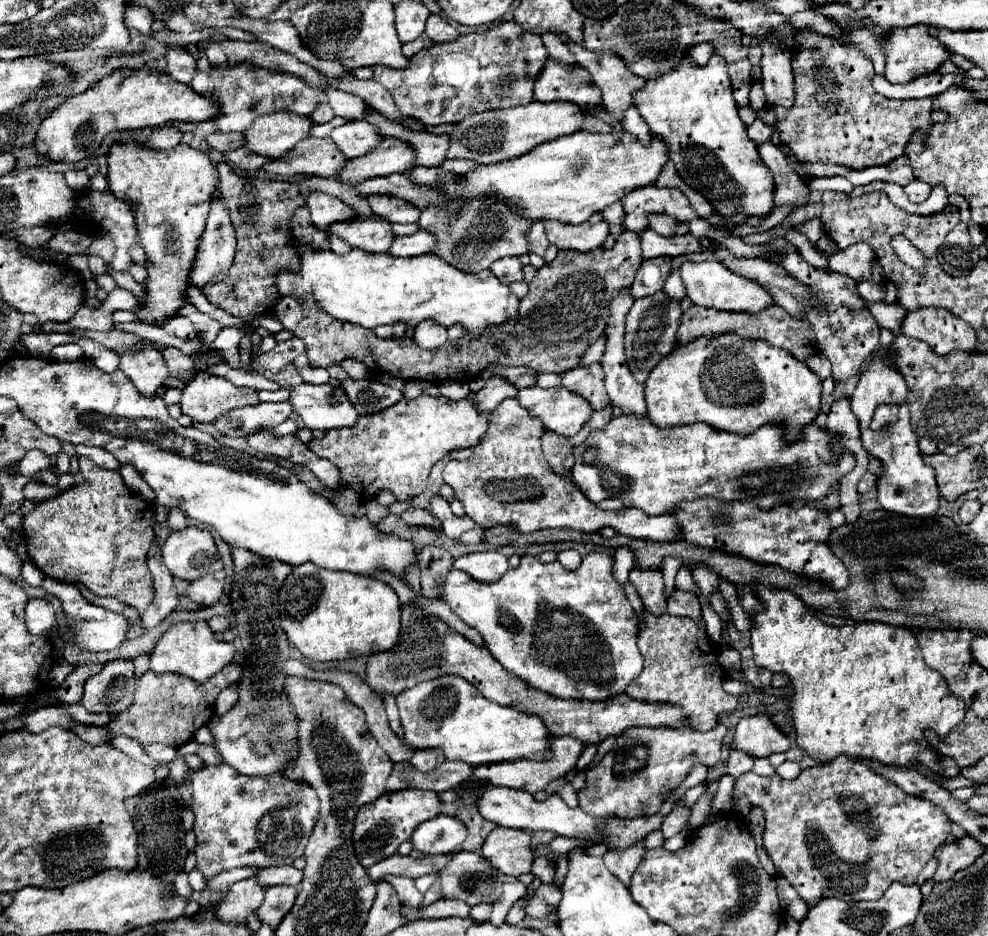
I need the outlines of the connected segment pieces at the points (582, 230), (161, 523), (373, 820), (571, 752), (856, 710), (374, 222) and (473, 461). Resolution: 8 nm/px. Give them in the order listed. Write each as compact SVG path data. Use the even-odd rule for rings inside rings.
M593 214L585 224L557 224L553 220L545 222L545 232L551 244L559 250L593 250L603 246L609 234L609 222L601 214Z
M157 506L157 528L155 528L157 532L155 532L155 542L153 542L149 556L147 556L147 564L149 564L149 570L151 570L153 580L155 580L155 598L153 598L153 604L149 604L149 608L143 612L143 626L145 628L157 626L179 604L179 596L177 596L175 586L173 586L173 576L161 560L161 546L165 544L165 540L169 536L169 528L165 526L165 518L167 518L167 510Z
M405 788L401 792L385 792L379 796L373 804L365 804L355 820L353 828L353 846L359 862L365 868L371 868L373 864L385 860L387 856L393 856L401 842L409 840L413 830L433 816L441 814L441 798L433 790L417 790L417 788Z
M561 736L561 738L553 738L551 742L551 758L547 760L515 760L515 762L505 762L505 764L481 764L481 768L475 770L475 774L471 778L467 778L463 784L475 786L477 782L485 782L485 784L493 784L493 786L509 786L509 788L521 788L529 794L535 794L539 790L545 790L547 784L551 780L557 780L561 776L565 776L569 770L573 770L581 750L585 748L583 742L569 738L569 736Z
M753 584L751 592L755 594L755 598L761 602L761 610L755 610L749 614L749 620L753 622L751 628L751 650L753 650L753 660L757 666L767 668L771 672L785 672L791 678L791 684L795 686L793 696L791 696L791 716L795 722L795 732L797 732L797 744L815 760L821 762L829 762L839 754L847 754L853 758L871 758L877 760L881 764L895 764L895 766L909 766L911 760L919 760L923 766L927 766L931 772L939 774L939 764L937 764L937 752L923 740L923 730L931 728L939 734L939 738L947 736L947 732L963 722L963 712L965 712L965 704L963 700L957 700L953 694L949 694L949 686L945 684L945 678L929 668L921 656L921 648L917 644L915 632L911 632L911 628L905 626L891 626L885 622L857 622L857 624L845 624L845 626L831 626L821 622L815 612L811 612L805 604L801 604L801 598L797 598L793 592L789 590L779 590L779 588L771 588L765 584Z
M377 216L345 220L341 224L331 224L327 230L365 252L387 252L389 244L393 244L391 224Z
M507 398L495 408L489 416L489 428L479 446L473 448L473 456L467 460L451 460L445 470L443 470L443 480L455 490L455 498L465 506L467 516L483 526L483 528L493 528L497 524L515 524L517 532L535 532L543 528L573 528L581 532L597 532L603 526L615 528L615 532L631 538L643 538L643 540L653 540L653 542L673 542L681 540L681 526L677 518L671 516L649 516L643 514L637 508L621 508L621 510L599 510L593 502L589 502L575 484L563 480L561 476L553 474L553 470L547 466L543 452L541 452L541 436L545 428L541 420L529 416L525 408L521 408L519 400Z

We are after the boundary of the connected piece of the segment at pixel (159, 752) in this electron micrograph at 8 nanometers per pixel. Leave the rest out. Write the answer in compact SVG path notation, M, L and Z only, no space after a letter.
M149 744L149 746L143 746L145 754L157 762L171 762L175 756L177 756L177 750L171 748L171 746L165 746L165 744Z

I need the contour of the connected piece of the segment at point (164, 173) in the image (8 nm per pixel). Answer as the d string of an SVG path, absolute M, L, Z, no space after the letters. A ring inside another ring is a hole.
M113 142L107 166L109 190L135 208L141 246L149 260L145 304L137 316L147 324L165 324L185 300L189 270L209 214L209 198L219 182L217 170L205 152L187 144L159 152L139 142Z

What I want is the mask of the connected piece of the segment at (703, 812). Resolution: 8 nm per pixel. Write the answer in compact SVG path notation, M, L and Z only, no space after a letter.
M719 780L709 782L707 794L703 794L703 796L695 802L695 806L691 808L691 818L689 818L689 826L691 826L691 828L697 828L697 826L701 826L701 824L707 820L707 816L709 816L709 812L711 812L711 804L713 804L717 786L719 786Z

